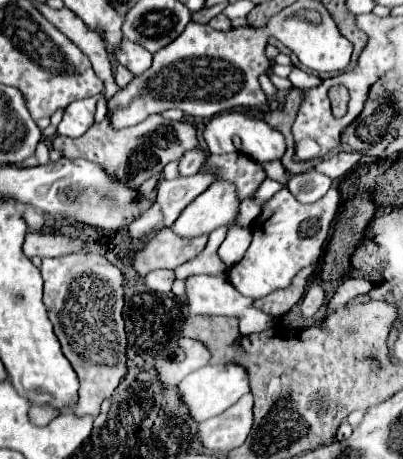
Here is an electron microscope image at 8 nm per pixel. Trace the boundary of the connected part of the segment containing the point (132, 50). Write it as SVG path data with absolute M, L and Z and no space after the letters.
M122 43L122 51L118 51L118 63L122 63L128 71L132 71L134 77L140 77L144 71L152 65L152 55L144 47L138 47L136 43Z

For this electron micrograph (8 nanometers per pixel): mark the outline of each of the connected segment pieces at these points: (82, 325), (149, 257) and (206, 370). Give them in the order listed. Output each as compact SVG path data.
M76 253L76 255L64 255L58 259L44 259L42 261L42 277L44 277L44 303L48 307L48 317L54 325L56 337L62 345L62 353L70 361L72 369L76 371L80 379L80 389L78 389L78 405L74 407L74 413L78 417L90 415L98 417L100 415L100 405L106 397L112 397L120 381L126 377L126 331L124 331L124 283L126 277L124 273L110 263L106 257L98 253Z
M164 227L146 243L142 251L134 255L134 269L142 277L160 267L176 269L178 265L196 257L206 247L206 241L206 235L186 239L176 235L172 229Z
M220 363L220 365L206 365L194 373L190 373L186 379L180 381L178 391L182 403L190 409L190 415L196 421L206 421L214 415L224 413L234 401L238 401L242 395L250 391L250 379L248 371L240 363Z

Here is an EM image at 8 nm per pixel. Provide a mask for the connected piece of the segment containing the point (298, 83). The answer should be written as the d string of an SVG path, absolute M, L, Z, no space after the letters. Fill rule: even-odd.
M294 69L294 71L290 73L290 81L294 83L294 87L318 87L318 85L322 83L320 77L308 75L308 73L302 71L302 69Z

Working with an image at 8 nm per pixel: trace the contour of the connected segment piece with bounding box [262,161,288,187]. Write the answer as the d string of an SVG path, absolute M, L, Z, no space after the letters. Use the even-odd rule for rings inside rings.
M270 161L270 163L262 163L262 165L264 165L264 171L266 171L266 175L270 179L282 183L282 187L288 187L288 175L286 175L286 171L284 171L280 161Z

